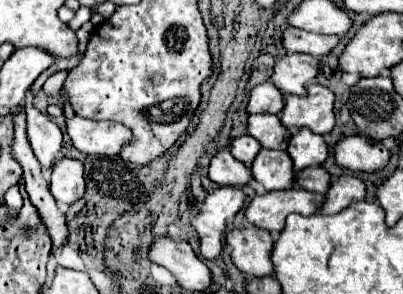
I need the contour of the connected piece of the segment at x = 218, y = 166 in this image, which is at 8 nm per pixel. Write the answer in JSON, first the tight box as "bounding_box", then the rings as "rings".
{"bounding_box":[209,148,253,186],"rings":[[[223,148],[211,160],[209,178],[219,186],[245,186],[253,180],[253,174],[243,162],[233,158],[229,148]]]}

